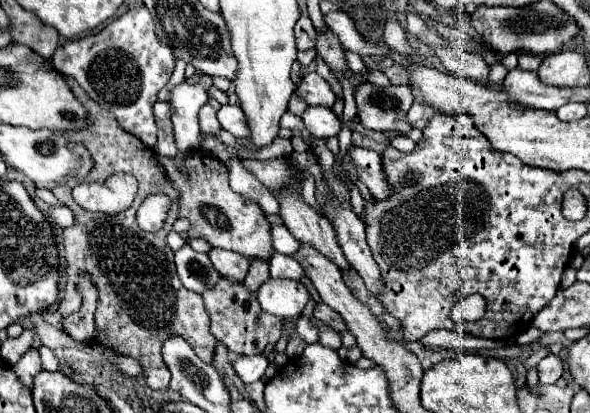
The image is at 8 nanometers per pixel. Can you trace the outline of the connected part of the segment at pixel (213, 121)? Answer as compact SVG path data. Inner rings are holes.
M204 104L200 108L200 130L204 134L216 134L220 130L220 122L216 118L216 108L212 108L210 104Z

